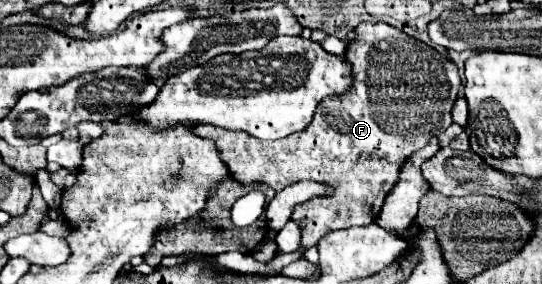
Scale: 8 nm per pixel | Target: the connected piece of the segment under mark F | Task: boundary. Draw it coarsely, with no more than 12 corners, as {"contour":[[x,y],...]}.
{"contour":[[361,23],[355,87],[277,141],[215,125],[231,177],[331,195],[301,241],[373,223],[403,163],[453,123],[453,61]]}

